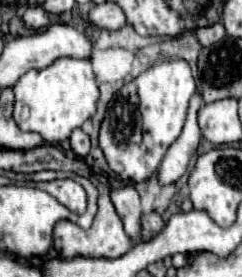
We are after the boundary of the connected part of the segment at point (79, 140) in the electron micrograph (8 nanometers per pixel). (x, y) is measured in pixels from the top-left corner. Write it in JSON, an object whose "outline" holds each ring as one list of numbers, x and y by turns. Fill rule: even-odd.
{"outline":[[75,130,73,134,71,134,71,148,73,148,73,152,77,154,77,156,87,156,89,154,89,136,83,132,83,130]]}

